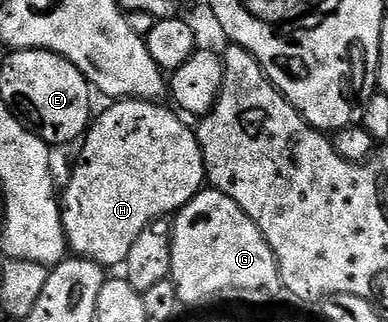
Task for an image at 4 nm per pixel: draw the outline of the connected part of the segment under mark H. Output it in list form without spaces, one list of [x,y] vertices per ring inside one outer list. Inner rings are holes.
[[[127,99],[108,106],[98,120],[96,117],[90,123],[80,145],[81,157],[60,202],[68,251],[112,270],[116,264],[124,265],[131,245],[145,228],[165,215],[177,213],[198,196],[206,187],[207,177],[196,131],[188,128],[172,107]]]

